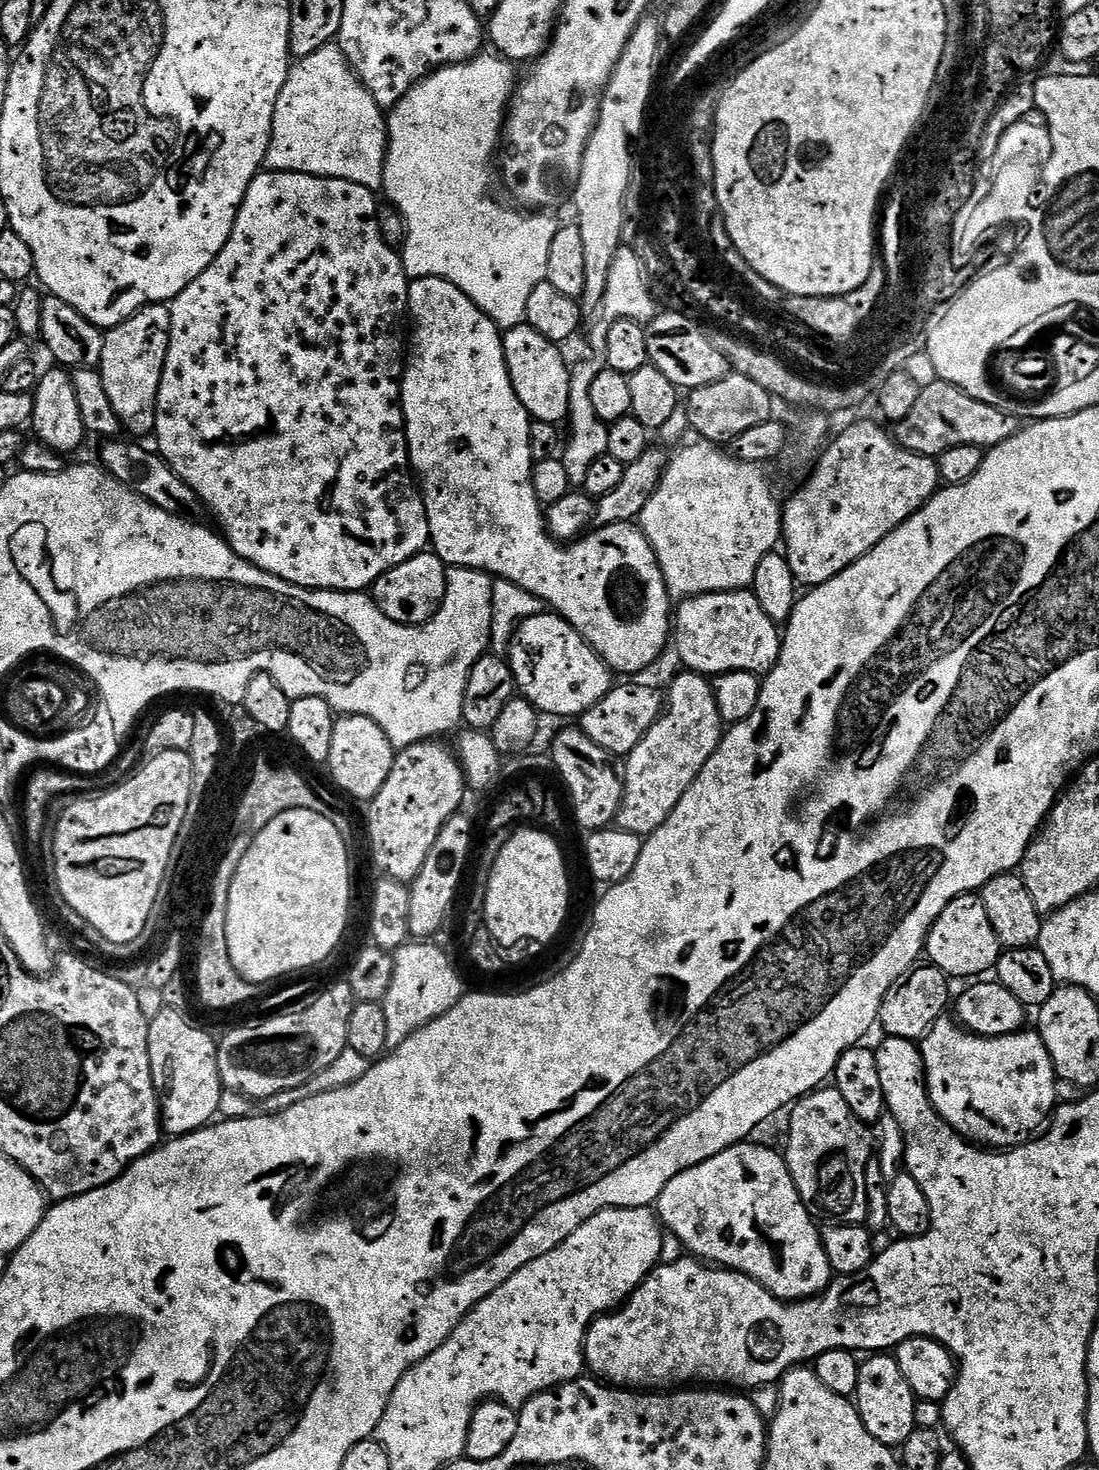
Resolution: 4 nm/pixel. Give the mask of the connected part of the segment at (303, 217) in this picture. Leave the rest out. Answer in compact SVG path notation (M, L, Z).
M261 170L250 182L246 190L246 198L236 215L234 226L230 230L230 238L226 246L214 258L214 262L182 294L178 294L176 299L171 301L170 307L172 317L170 318L170 346L166 354L166 366L162 370L162 382L158 386L158 402L156 403L156 439L155 447L158 449L164 461L198 494L198 498L204 503L205 509L216 519L215 527L219 529L228 545L246 562L250 562L258 570L269 572L271 576L282 578L294 586L303 588L315 588L321 592L364 592L371 589L382 574L386 574L394 566L414 558L418 553L425 551L430 544L430 526L426 518L426 506L423 495L414 479L412 465L408 458L408 439L404 433L404 411L400 405L400 379L404 376L404 366L406 363L406 313L408 311L408 286L410 278L404 269L404 262L399 251L396 252L384 241L384 236L380 233L380 220L376 217L376 200L373 189L366 186L358 186L354 182L345 180L331 180L325 176L311 176L301 172L273 172L271 170Z

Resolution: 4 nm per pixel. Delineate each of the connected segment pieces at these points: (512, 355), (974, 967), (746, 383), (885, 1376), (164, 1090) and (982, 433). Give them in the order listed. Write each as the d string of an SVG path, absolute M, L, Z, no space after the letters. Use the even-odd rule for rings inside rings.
M527 323L519 324L517 328L507 329L503 333L503 338L504 361L508 367L510 382L518 394L518 402L522 402L522 406L532 420L541 420L542 422L559 425L567 417L568 403L572 397L572 373L570 371L570 364L564 361L564 356L560 353L561 349L554 342L542 338L542 334L538 334L538 330L529 328Z
M976 894L954 898L954 902L950 902L950 906L946 906L942 914L938 914L926 945L927 959L950 978L980 978L991 973L1000 961L1001 951L998 934L994 934L994 926L990 926L990 917Z
M735 370L729 371L718 382L710 382L710 386L698 386L691 389L686 396L686 408L688 404L688 424L697 432L699 439L704 442L711 442L717 446L724 446L738 434L746 434L746 430L751 430L753 426L762 426L762 422L773 419L772 404L774 398L758 382L753 382L751 378L746 378L742 373Z
M872 1354L861 1363L854 1403L866 1430L874 1434L878 1442L896 1450L908 1441L910 1434L917 1429L914 1418L916 1402L915 1394L910 1386L906 1386L906 1377L902 1375L902 1370L898 1370L895 1355Z
M164 1007L158 1018L148 1021L148 1045L150 1046L150 1070L154 1078L156 1096L160 1099L160 1123L169 1137L185 1136L206 1128L217 1119L220 1099L226 1091L218 1074L216 1057L217 1041L208 1032L203 1032L196 1024L187 1020L184 1012Z
M936 378L920 388L920 396L910 414L895 421L894 438L906 450L938 458L954 446L978 446L985 450L993 448L1006 442L1006 438L1010 438L1017 430L1017 417L986 402L978 402L978 398L970 398L970 394L958 386Z

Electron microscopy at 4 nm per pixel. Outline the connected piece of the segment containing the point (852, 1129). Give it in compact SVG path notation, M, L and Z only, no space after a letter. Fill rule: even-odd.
M821 1086L809 1092L791 1105L792 1117L788 1120L788 1149L782 1155L794 1178L794 1186L809 1209L825 1212L840 1224L863 1225L868 1218L868 1191L866 1190L866 1166L873 1159L874 1148L868 1145L869 1129L846 1106L846 1100L834 1086Z

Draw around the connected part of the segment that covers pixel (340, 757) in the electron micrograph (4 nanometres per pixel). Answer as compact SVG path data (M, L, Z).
M341 715L334 726L334 742L330 742L330 758L326 765L327 771L332 771L332 780L348 796L356 800L370 802L382 790L386 778L390 778L390 770L396 761L397 749L393 748L390 738L382 734L382 730L370 718L365 716Z

